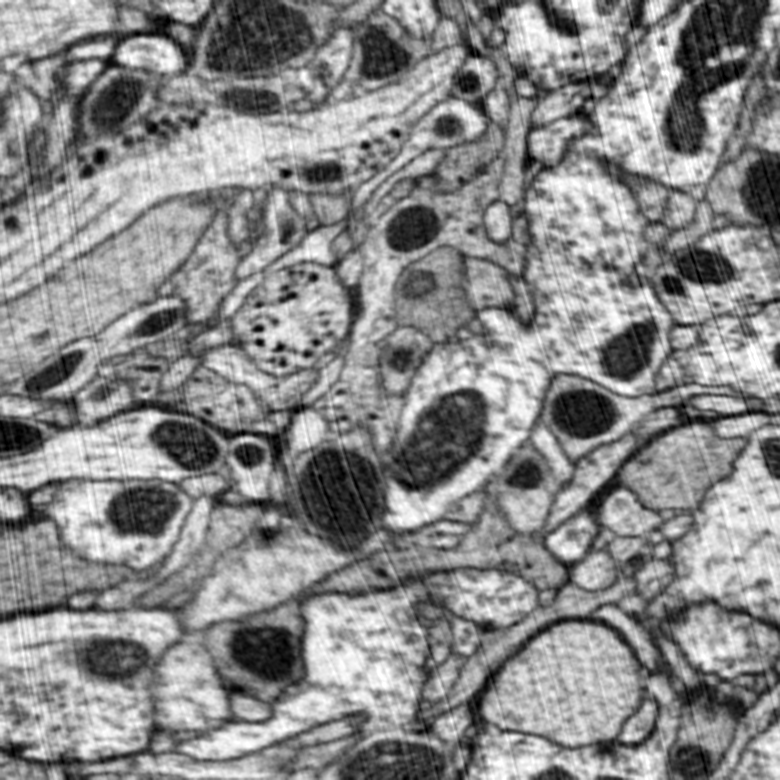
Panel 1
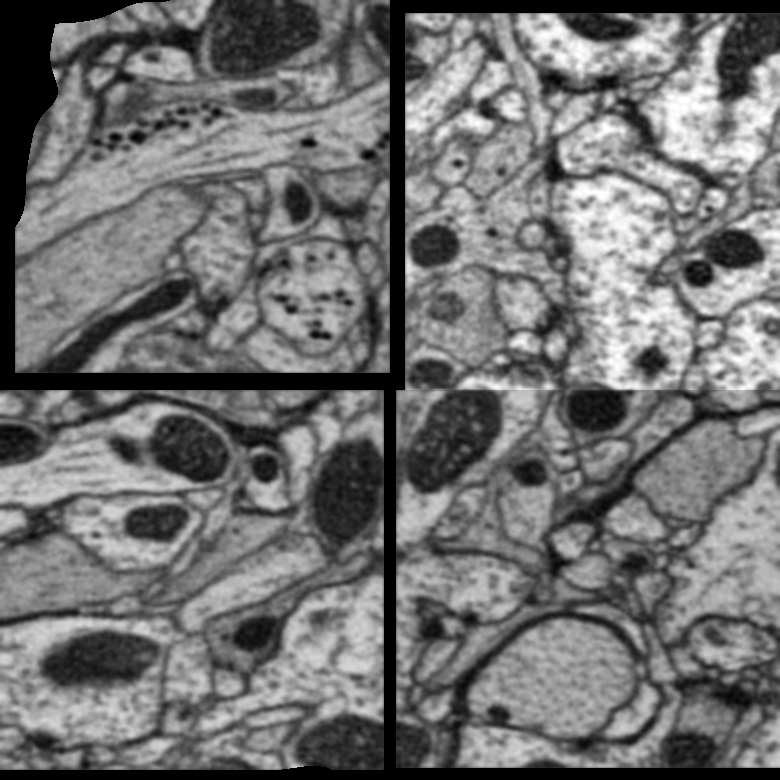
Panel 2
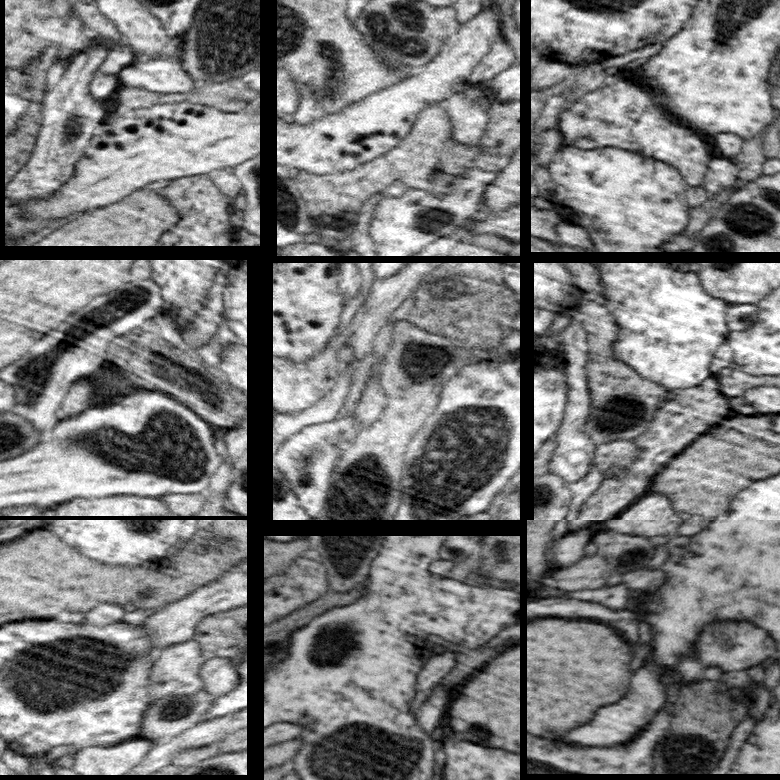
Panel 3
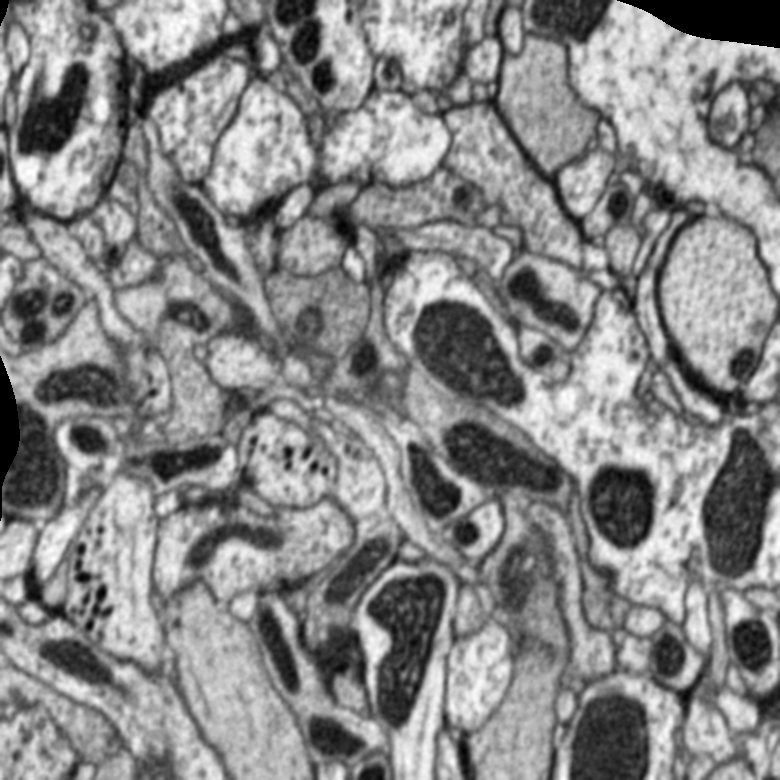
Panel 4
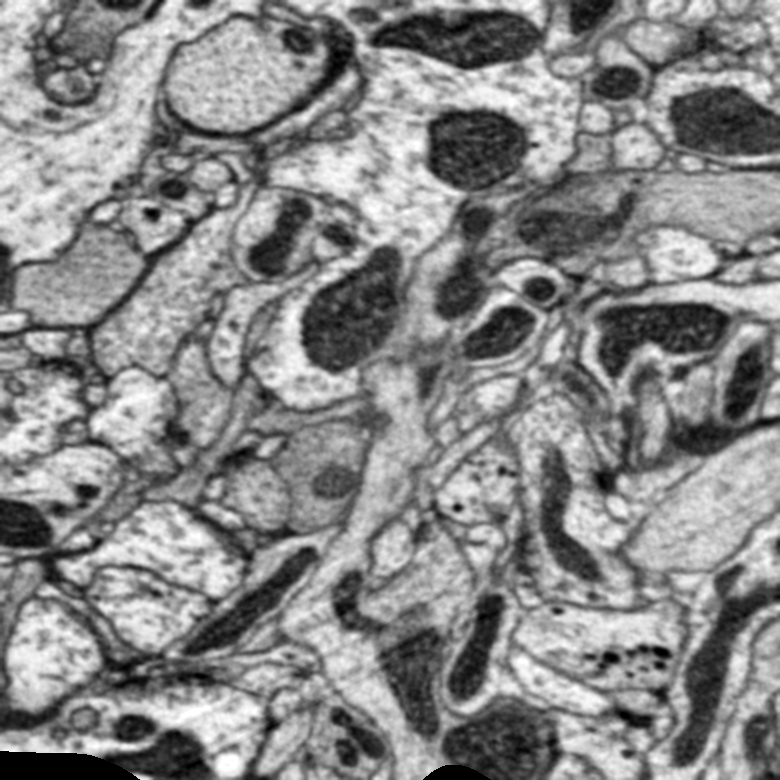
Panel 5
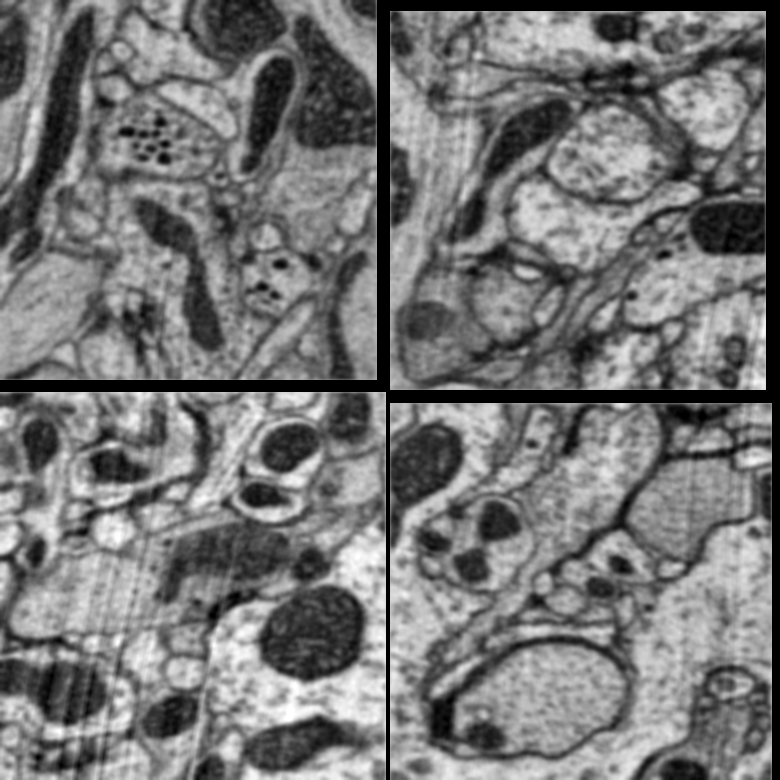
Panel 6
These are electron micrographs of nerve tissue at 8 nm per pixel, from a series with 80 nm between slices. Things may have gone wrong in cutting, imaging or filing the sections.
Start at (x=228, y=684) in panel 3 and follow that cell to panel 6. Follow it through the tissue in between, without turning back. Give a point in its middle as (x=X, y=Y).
(x=186, y=672)

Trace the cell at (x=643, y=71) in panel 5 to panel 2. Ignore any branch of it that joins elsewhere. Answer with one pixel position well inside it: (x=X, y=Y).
(x=179, y=718)

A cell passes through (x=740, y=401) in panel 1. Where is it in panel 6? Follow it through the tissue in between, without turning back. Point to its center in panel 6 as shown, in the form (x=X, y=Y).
(x=709, y=440)

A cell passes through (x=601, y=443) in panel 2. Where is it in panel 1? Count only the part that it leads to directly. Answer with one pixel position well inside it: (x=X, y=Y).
(x=595, y=469)

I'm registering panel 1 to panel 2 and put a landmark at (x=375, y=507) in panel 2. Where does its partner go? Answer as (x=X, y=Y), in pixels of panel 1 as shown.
(x=369, y=510)

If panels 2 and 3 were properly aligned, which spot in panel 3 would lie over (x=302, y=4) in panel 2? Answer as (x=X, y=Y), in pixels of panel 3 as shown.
(x=291, y=12)

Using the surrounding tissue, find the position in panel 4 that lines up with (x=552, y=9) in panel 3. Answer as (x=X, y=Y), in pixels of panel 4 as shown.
(x=61, y=165)

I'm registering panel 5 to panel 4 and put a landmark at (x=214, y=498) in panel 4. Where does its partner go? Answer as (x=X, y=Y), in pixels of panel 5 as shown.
(x=520, y=544)

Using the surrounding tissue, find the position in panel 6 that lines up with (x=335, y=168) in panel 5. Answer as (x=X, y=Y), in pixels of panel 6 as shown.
(x=439, y=609)

